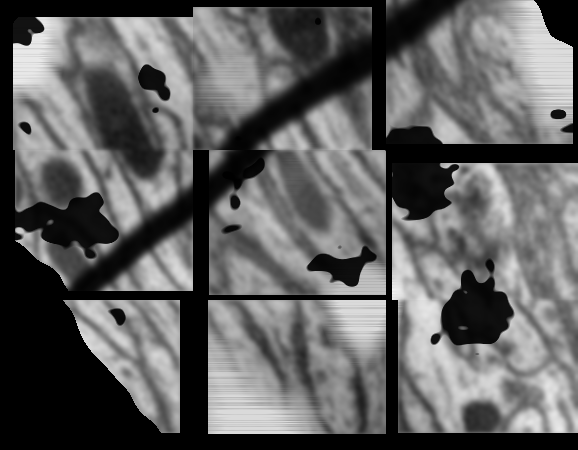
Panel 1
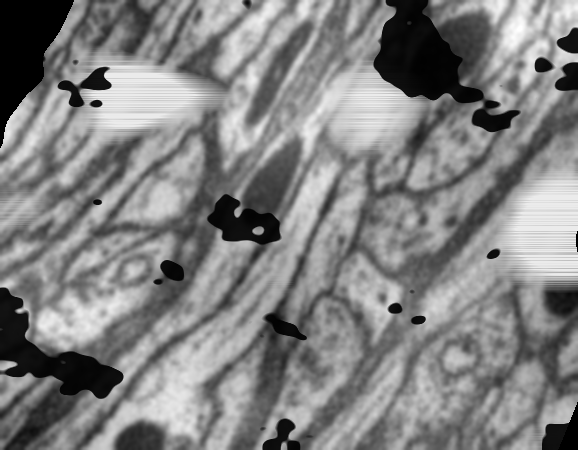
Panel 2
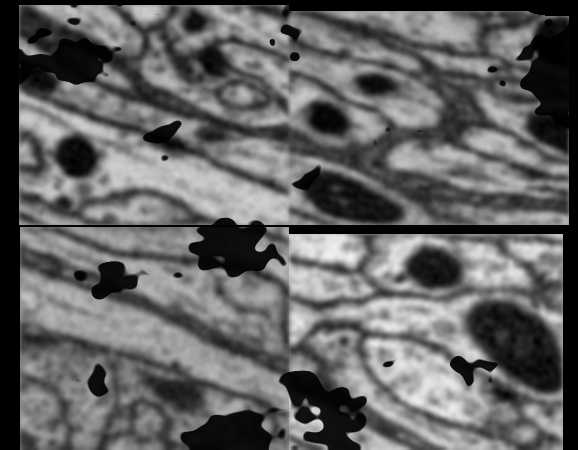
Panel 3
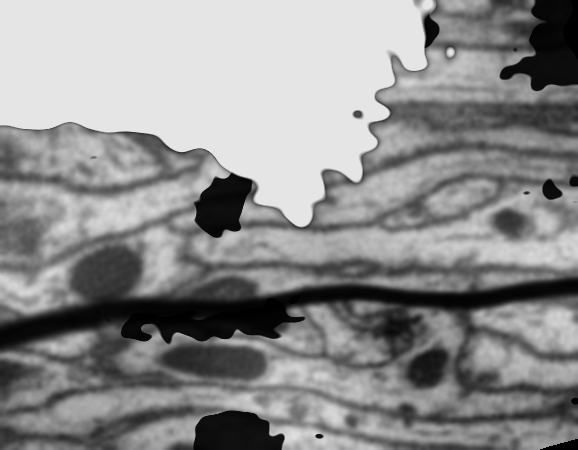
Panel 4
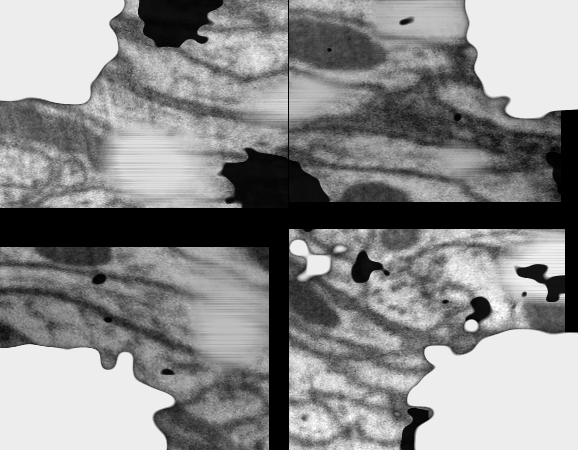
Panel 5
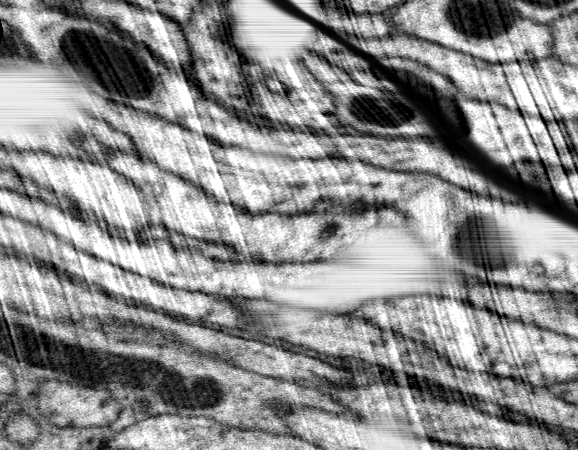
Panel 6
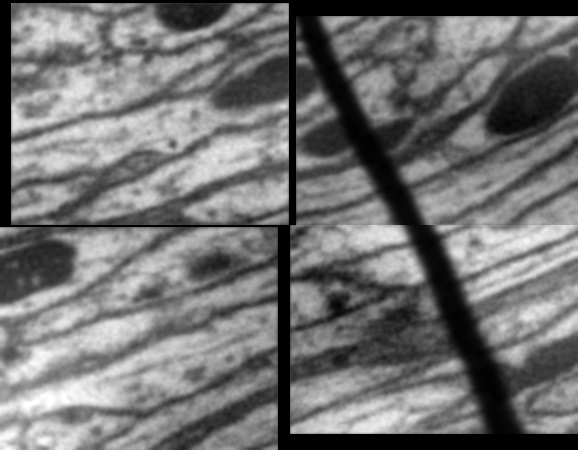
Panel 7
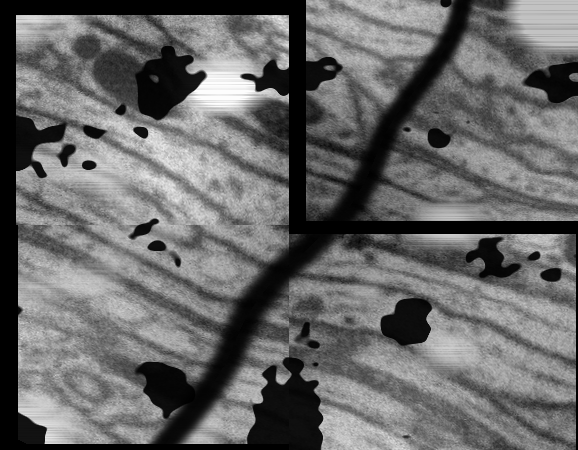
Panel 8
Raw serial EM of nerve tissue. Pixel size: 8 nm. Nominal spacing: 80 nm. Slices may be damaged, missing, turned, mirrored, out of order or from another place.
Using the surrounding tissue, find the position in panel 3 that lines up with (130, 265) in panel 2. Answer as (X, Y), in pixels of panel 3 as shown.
(247, 87)

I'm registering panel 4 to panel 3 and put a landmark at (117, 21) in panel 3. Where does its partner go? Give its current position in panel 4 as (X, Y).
(511, 330)

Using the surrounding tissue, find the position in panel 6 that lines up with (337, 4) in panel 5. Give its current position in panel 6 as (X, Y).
(427, 54)

